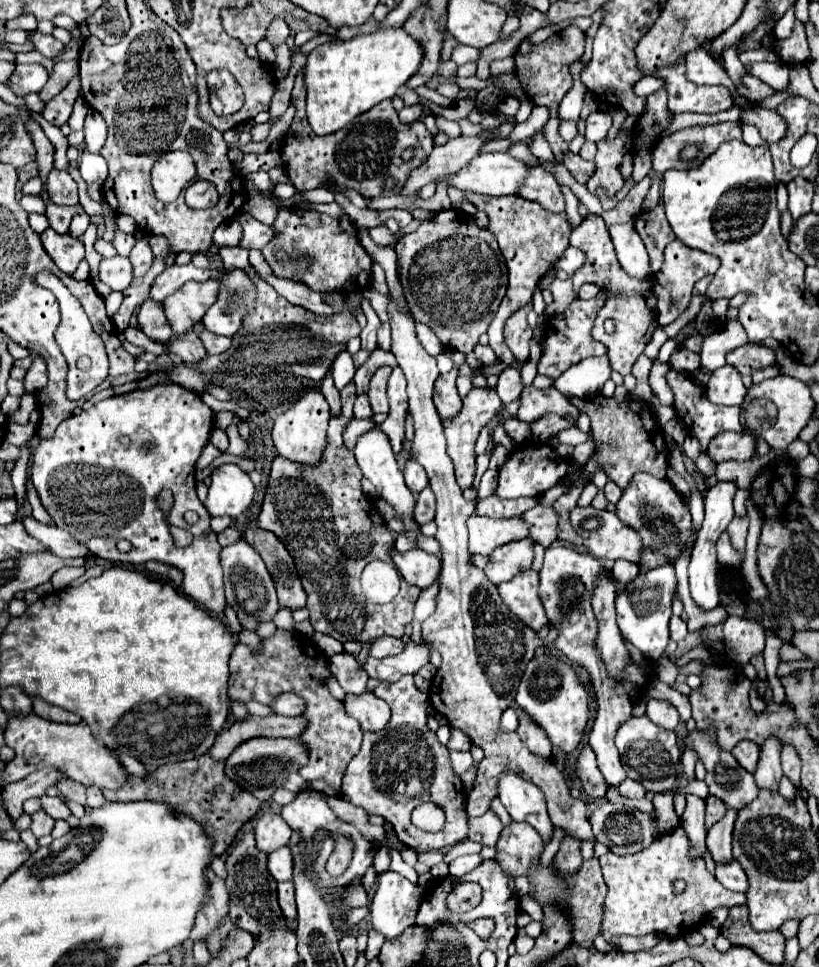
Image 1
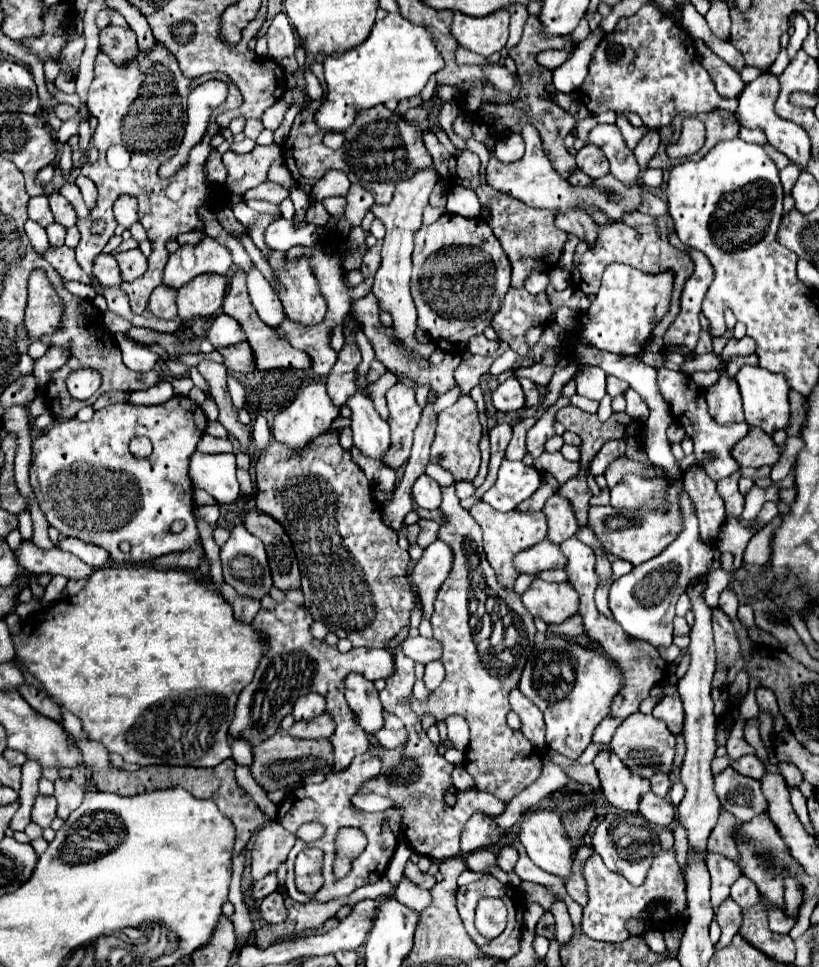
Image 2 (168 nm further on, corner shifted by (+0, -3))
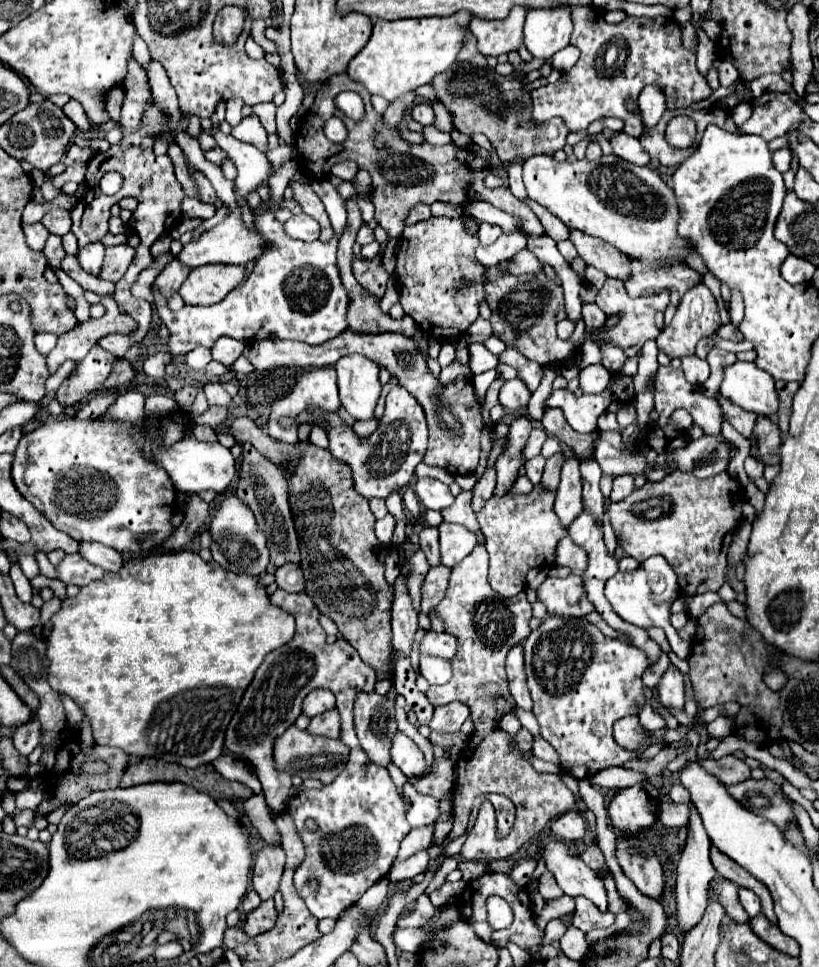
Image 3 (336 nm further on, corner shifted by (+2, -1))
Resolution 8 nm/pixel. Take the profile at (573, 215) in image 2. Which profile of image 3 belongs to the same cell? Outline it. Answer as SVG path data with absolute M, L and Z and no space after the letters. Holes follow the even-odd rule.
M570 232L570 240L576 246L580 258L588 264L594 266L596 270L604 272L610 278L616 280L630 280L630 260L618 252L614 246L606 244L604 240L598 240L594 236L586 236L582 232Z

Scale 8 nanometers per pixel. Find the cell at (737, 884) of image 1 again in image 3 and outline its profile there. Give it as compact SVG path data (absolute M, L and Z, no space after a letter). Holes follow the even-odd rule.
M740 888L740 902L742 902L742 906L744 906L744 910L748 912L750 918L760 914L760 900L758 900L758 896L754 896L754 892Z

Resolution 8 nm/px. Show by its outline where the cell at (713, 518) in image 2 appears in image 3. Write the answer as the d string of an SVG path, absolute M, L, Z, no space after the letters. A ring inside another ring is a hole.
M676 470L670 476L666 476L662 482L646 482L640 490L632 492L626 500L612 502L610 520L628 556L642 562L654 554L660 554L668 560L668 564L674 568L678 576L678 586L682 594L704 594L708 590L718 592L726 576L726 552L732 542L732 534L742 520L742 504L746 502L744 496L746 496L744 486L728 472L700 480L692 474Z

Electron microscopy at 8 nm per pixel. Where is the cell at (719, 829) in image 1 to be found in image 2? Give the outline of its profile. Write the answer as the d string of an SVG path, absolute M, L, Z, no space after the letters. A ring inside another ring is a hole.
M708 852L706 864L708 864L708 872L712 876L712 904L716 908L722 900L728 898L732 882L736 878L740 878L742 872L740 872L740 868L736 866L734 860L720 856L716 852Z

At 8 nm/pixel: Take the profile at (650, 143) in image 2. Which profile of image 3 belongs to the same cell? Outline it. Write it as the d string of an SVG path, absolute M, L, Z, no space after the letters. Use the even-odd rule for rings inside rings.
M650 84L640 92L638 104L640 104L644 126L652 128L666 110L666 96L664 96L662 88L658 88L656 84Z

